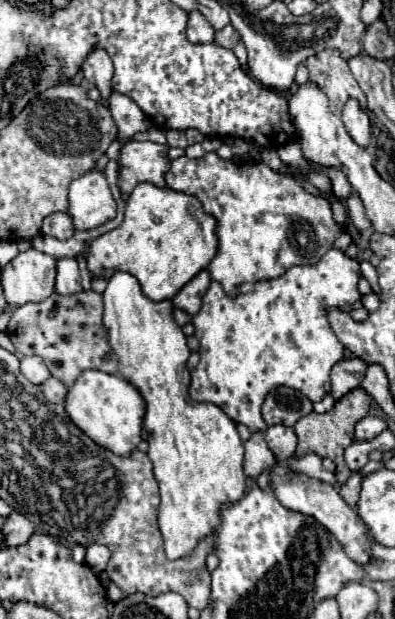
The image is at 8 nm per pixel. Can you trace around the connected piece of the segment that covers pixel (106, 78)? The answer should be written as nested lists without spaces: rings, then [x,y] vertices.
[[[95,47],[83,61],[83,75],[85,79],[95,85],[99,91],[101,91],[101,103],[107,105],[107,99],[113,91],[111,87],[111,79],[113,79],[113,63],[107,55],[105,49],[101,47]]]

